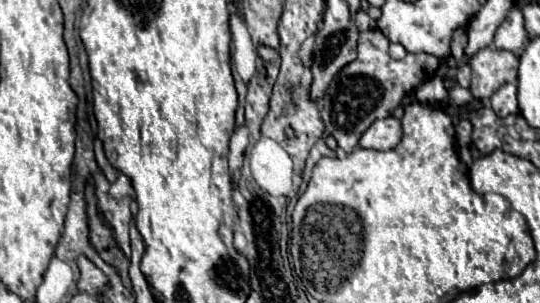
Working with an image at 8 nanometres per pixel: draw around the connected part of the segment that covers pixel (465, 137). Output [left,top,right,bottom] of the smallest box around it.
[455,119,471,145]

